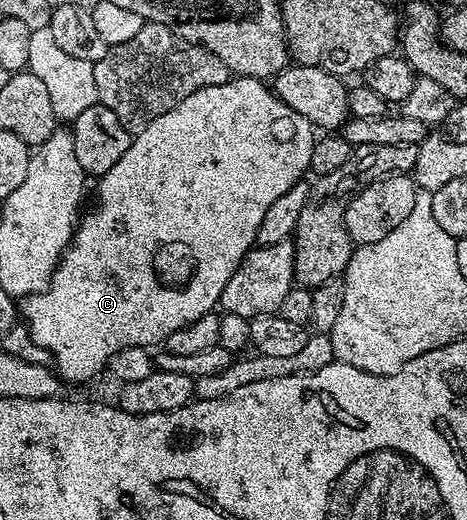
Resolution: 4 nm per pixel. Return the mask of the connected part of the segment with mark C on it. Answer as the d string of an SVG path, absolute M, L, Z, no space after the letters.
M241 76L231 77L229 82L216 84L212 88L200 88L200 92L192 92L188 100L180 100L176 108L164 112L164 116L156 116L156 120L152 120L141 132L133 135L128 152L124 152L124 156L120 156L120 160L97 179L98 195L94 198L94 207L81 215L74 237L50 277L50 285L40 294L29 295L20 306L21 317L22 314L26 317L23 319L25 325L30 327L32 340L50 351L52 366L59 379L63 383L86 382L89 378L96 377L101 370L105 371L110 359L124 348L154 348L157 342L159 345L163 339L172 336L176 328L184 328L184 324L200 320L200 316L211 309L210 302L219 303L224 284L228 284L240 260L255 245L260 220L264 220L264 212L268 212L272 203L279 196L284 196L284 192L288 192L292 184L307 177L315 141L315 127L311 126L308 120L304 120L300 112L288 108L288 104L282 101L265 81Z

